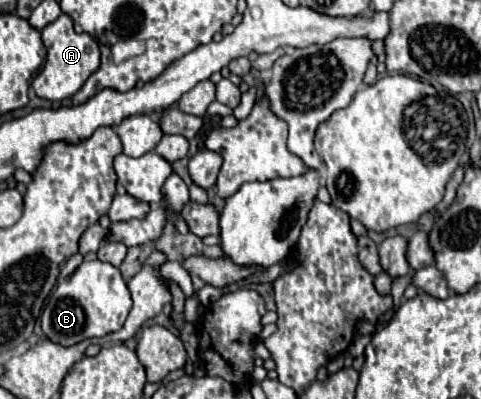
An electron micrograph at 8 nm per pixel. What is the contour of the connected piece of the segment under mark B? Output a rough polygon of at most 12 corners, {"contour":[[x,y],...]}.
{"contour":[[82,262],[42,310],[72,346],[120,330],[130,290],[118,268]]}

